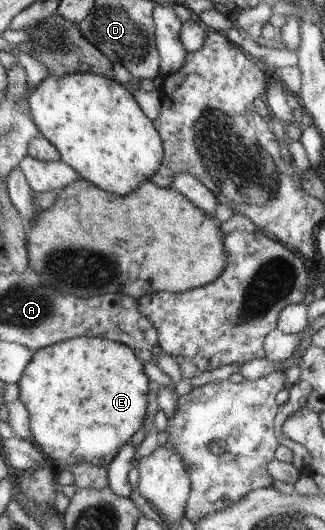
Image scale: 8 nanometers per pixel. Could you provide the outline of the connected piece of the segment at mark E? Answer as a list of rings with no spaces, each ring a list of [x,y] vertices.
[[[76,337],[59,342],[43,349],[35,351],[32,360],[25,366],[24,372],[17,382],[19,387],[19,399],[28,409],[29,425],[33,438],[33,442],[41,449],[47,458],[51,458],[53,462],[60,466],[68,468],[72,464],[88,463],[97,467],[107,468],[108,464],[118,454],[118,451],[128,443],[140,430],[140,426],[146,418],[146,406],[148,406],[148,376],[144,373],[144,363],[140,362],[138,356],[129,346],[100,337]]]

